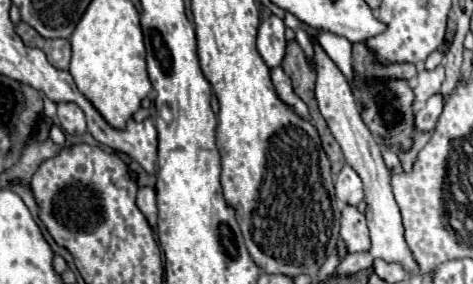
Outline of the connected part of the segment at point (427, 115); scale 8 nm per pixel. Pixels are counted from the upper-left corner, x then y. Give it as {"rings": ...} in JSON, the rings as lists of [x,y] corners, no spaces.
{"rings":[[[441,93],[431,95],[427,99],[427,103],[417,111],[417,117],[415,117],[417,131],[429,131],[429,129],[433,129],[435,123],[437,123],[437,117],[443,111],[443,105],[445,105],[445,97]]]}

